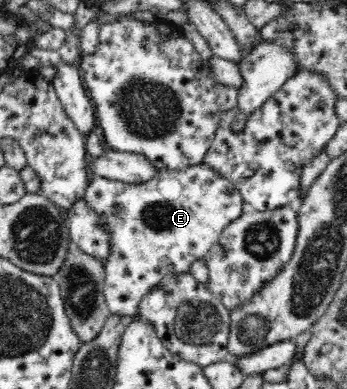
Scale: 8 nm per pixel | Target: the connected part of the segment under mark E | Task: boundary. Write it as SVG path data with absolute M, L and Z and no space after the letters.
M202 163L192 168L178 170L178 172L157 172L150 180L142 184L130 184L108 179L91 179L86 190L84 190L82 199L84 199L86 205L92 209L92 213L100 217L102 227L106 229L106 233L108 233L108 237L110 237L110 240L108 240L108 243L110 243L110 254L106 256L106 260L104 261L106 270L104 287L105 300L108 304L108 309L110 309L112 313L122 316L124 319L137 314L144 295L148 294L153 288L156 288L162 279L170 275L188 273L193 262L204 259L210 248L218 242L226 224L234 222L234 220L240 216L243 203L242 198L240 198L240 193L238 193L238 189L234 187L234 184L226 179L222 179L220 173L216 173L214 170L207 168L207 166L203 166Z

